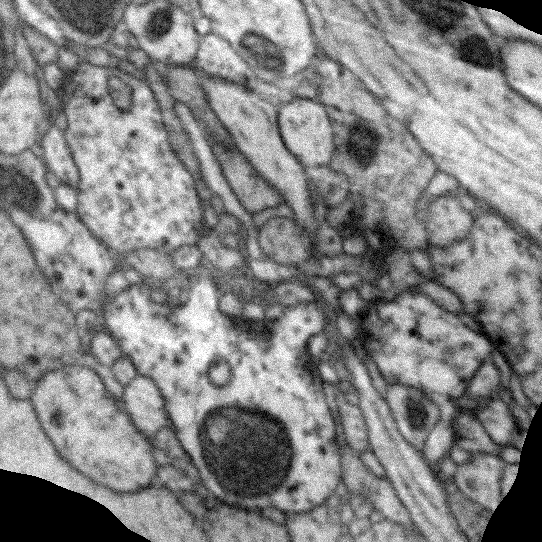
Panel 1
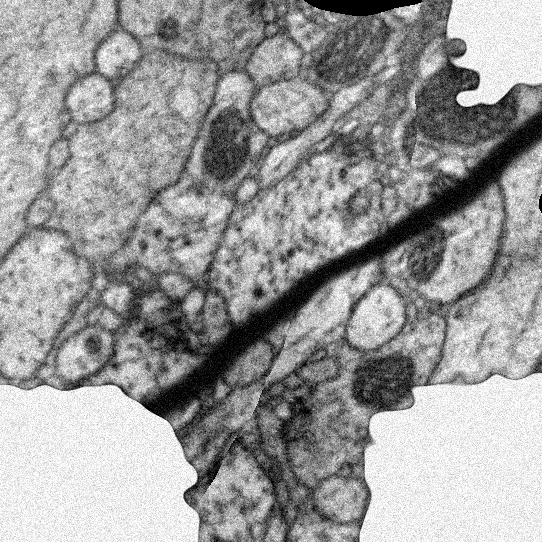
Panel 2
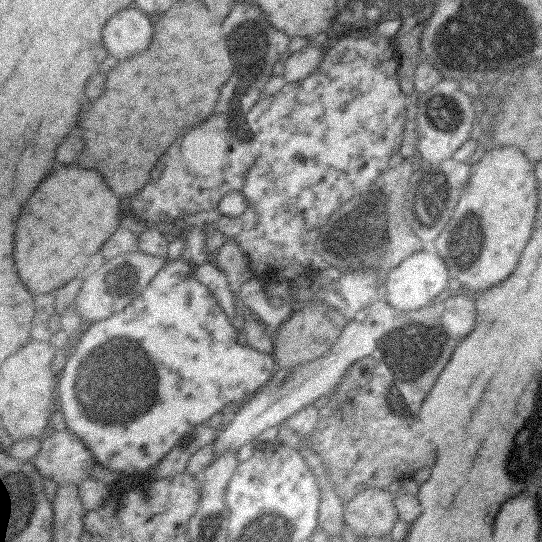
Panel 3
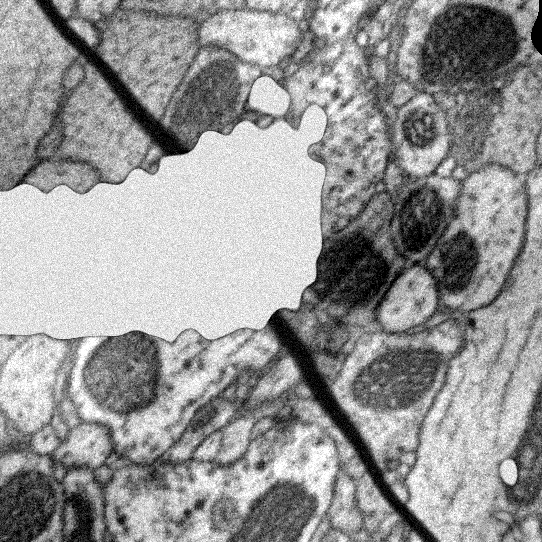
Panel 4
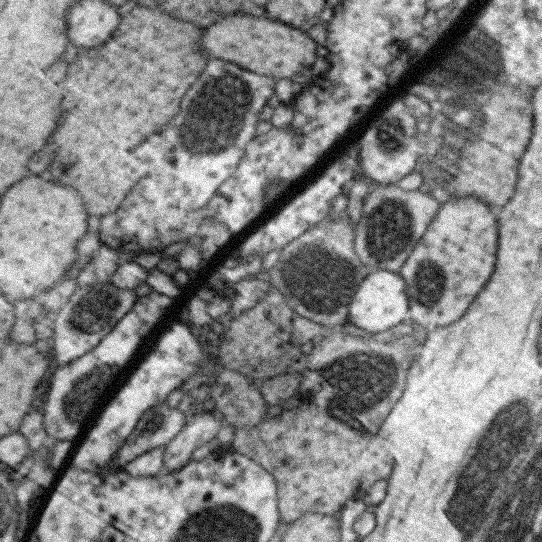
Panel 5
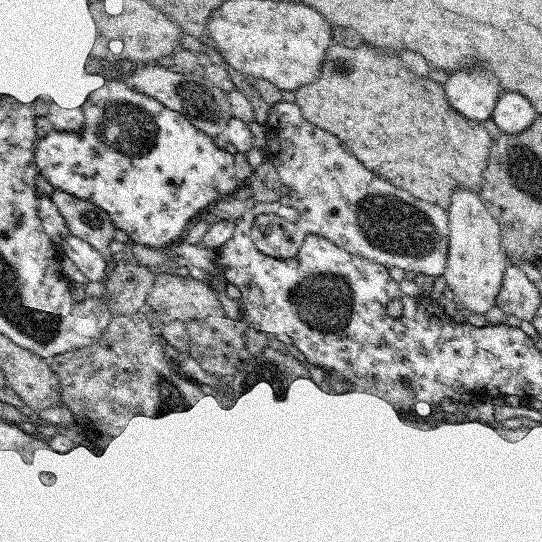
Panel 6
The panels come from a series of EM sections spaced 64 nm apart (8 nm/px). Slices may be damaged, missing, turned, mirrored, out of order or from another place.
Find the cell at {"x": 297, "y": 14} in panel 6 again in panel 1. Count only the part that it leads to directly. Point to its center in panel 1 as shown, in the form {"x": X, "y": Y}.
{"x": 91, "y": 425}

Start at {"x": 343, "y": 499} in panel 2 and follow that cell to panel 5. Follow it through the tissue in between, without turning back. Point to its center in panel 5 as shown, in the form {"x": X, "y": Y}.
{"x": 316, "y": 535}

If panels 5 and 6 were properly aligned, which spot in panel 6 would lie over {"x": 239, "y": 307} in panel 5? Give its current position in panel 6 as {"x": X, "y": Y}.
{"x": 212, "y": 287}

